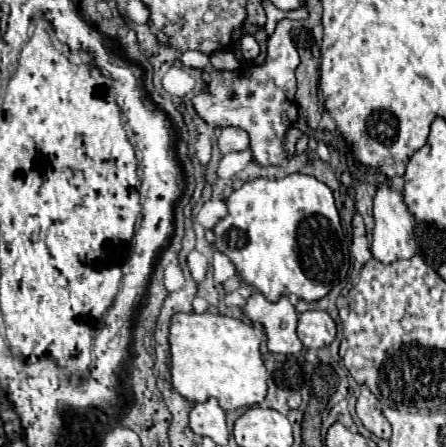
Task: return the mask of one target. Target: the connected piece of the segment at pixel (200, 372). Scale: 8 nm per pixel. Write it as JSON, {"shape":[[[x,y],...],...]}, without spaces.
{"shape":[[[175,313],[169,327],[171,383],[193,403],[215,397],[225,411],[261,405],[267,395],[267,369],[259,351],[263,327],[221,313]]]}

